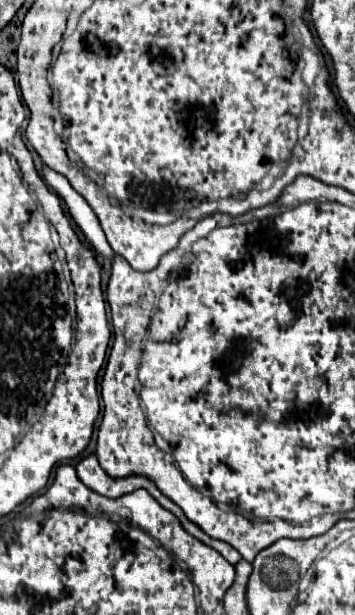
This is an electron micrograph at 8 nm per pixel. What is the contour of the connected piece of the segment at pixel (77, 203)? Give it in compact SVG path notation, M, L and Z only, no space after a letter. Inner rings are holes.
M44 167L44 179L46 179L46 183L64 199L64 203L68 205L68 211L70 211L72 219L74 219L76 225L82 229L82 233L86 235L88 243L90 243L98 253L102 253L104 257L108 257L108 259L114 257L114 251L110 249L110 245L108 245L104 233L102 233L102 227L100 227L100 223L98 223L94 211L90 209L90 205L86 205L84 197L78 195L78 193L72 189L72 185L70 185L66 179L62 179L60 173L56 175L52 169L46 169L46 167Z

